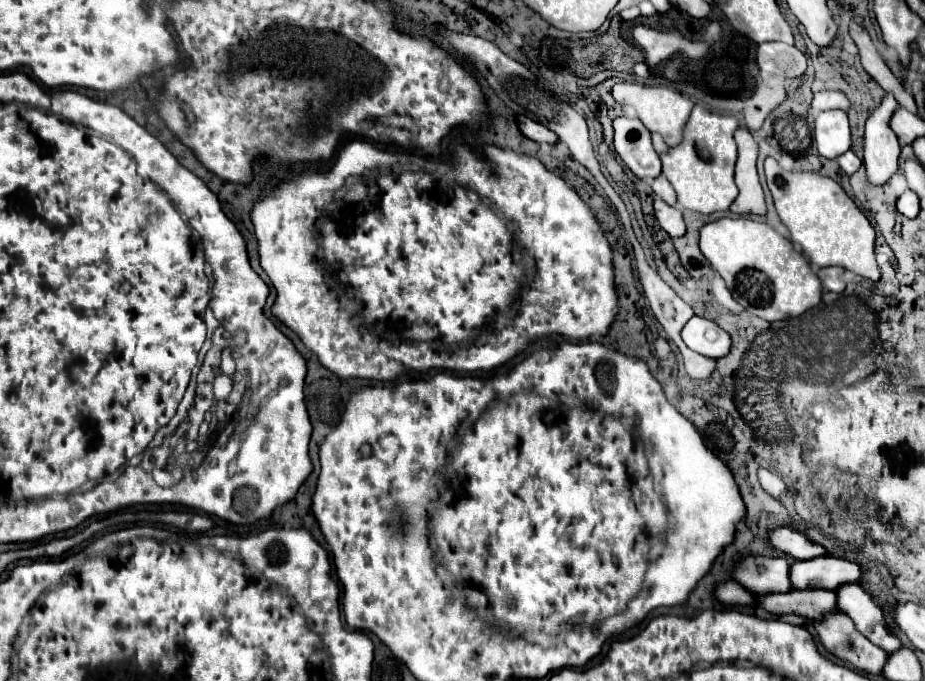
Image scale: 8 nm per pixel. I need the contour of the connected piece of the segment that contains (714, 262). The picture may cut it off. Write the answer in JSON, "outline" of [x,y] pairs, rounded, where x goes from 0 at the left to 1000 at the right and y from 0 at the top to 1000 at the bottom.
{"outline":[[[777,322],[771,327],[764,327],[758,336],[758,369],[769,386],[769,392],[784,410],[786,424],[790,433],[803,448],[803,454],[812,463],[818,463],[827,471],[842,471],[842,468],[853,468],[853,465],[864,465],[870,457],[879,454],[888,442],[888,416],[885,407],[879,401],[877,389],[872,380],[859,369],[857,357],[842,345],[836,333],[829,327],[821,327],[814,322]]]}

